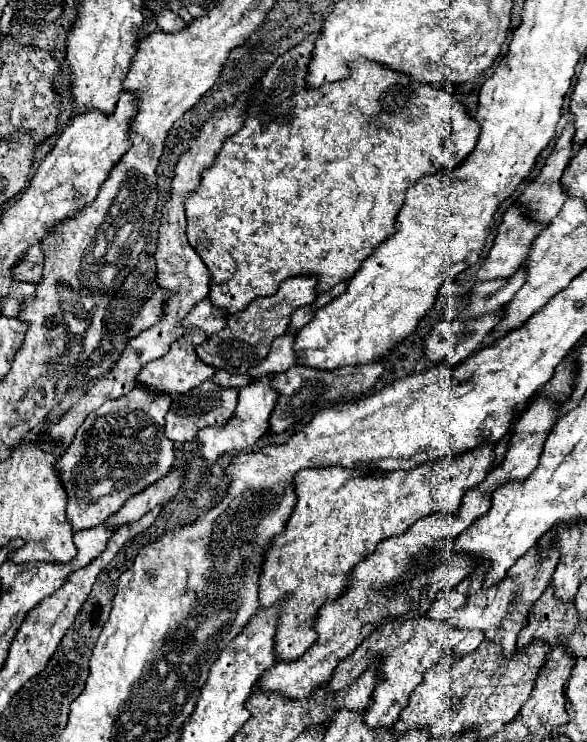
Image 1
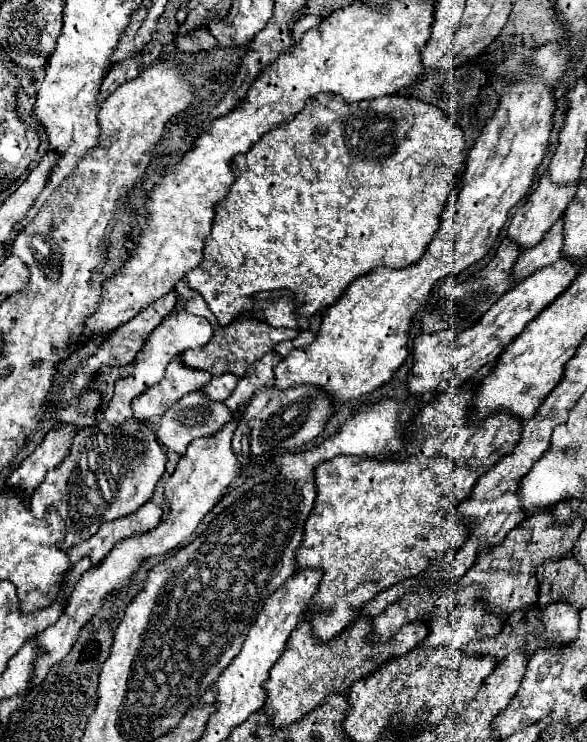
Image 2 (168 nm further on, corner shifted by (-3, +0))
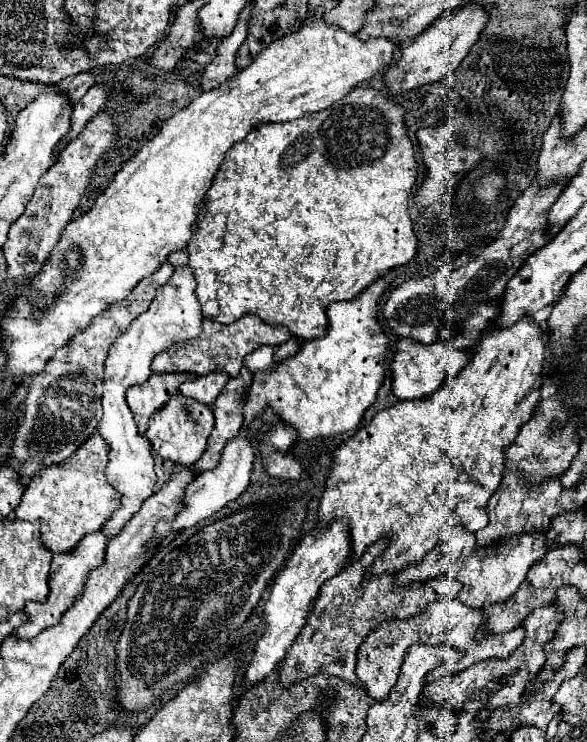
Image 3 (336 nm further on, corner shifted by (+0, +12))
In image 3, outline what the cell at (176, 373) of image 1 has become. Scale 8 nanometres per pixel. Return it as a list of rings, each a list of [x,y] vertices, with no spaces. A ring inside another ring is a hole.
[[[192,372],[184,374],[152,374],[144,384],[136,384],[128,388],[126,400],[136,418],[138,432],[144,434],[148,428],[148,418],[152,412],[164,406],[164,402],[178,392],[178,386],[186,380],[198,378]]]

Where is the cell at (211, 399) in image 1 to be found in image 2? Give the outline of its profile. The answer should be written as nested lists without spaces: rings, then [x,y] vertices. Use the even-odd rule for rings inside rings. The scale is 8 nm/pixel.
[[[193,392],[193,394],[183,396],[183,400],[175,402],[161,416],[161,420],[159,420],[157,428],[155,428],[155,436],[157,436],[159,444],[163,444],[167,450],[173,450],[179,456],[183,456],[183,452],[187,450],[191,440],[213,436],[219,428],[223,428],[223,424],[227,424],[231,420],[233,420],[233,414],[227,412],[227,406],[223,402],[213,402],[213,400],[205,398],[201,392]]]

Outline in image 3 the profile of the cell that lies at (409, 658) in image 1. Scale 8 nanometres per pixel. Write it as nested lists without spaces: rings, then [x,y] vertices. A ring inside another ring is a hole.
[[[456,526],[456,528],[458,528],[458,532],[452,538],[438,542],[436,548],[432,548],[420,564],[400,570],[394,576],[394,586],[428,582],[432,578],[448,574],[462,582],[462,590],[460,590],[462,604],[468,604],[472,608],[482,608],[486,602],[496,604],[496,602],[508,600],[518,590],[522,580],[526,578],[528,568],[544,556],[546,536],[524,534],[524,536],[518,536],[518,540],[514,540],[514,542],[506,540],[500,544],[492,544],[492,548],[476,548],[474,532],[468,532],[462,526]]]

